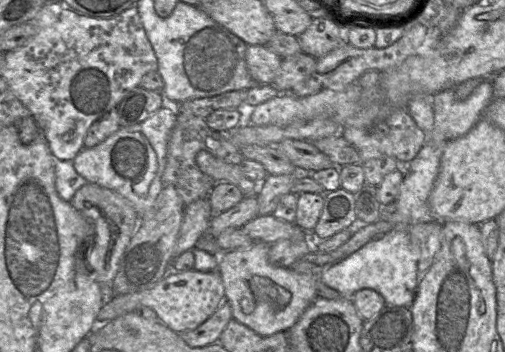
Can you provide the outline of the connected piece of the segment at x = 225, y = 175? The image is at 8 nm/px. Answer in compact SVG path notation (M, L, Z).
M199 151L195 158L198 168L215 182L228 182L236 185L246 196L257 196L258 185L247 178L238 165L227 163L208 151Z

